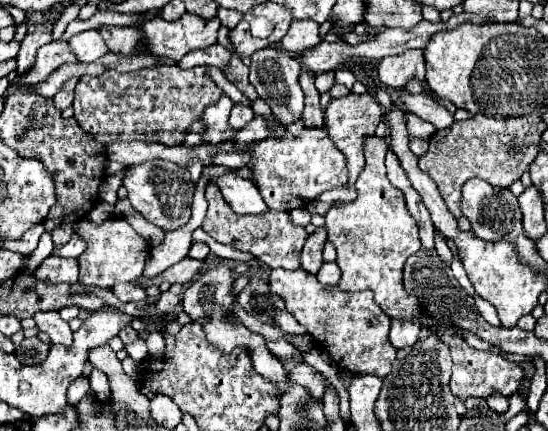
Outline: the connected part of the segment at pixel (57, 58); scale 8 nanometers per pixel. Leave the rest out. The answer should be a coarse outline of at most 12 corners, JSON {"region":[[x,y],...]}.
{"region":[[65,42],[37,50],[35,64],[19,76],[23,84],[43,82],[57,66],[77,62]]}

